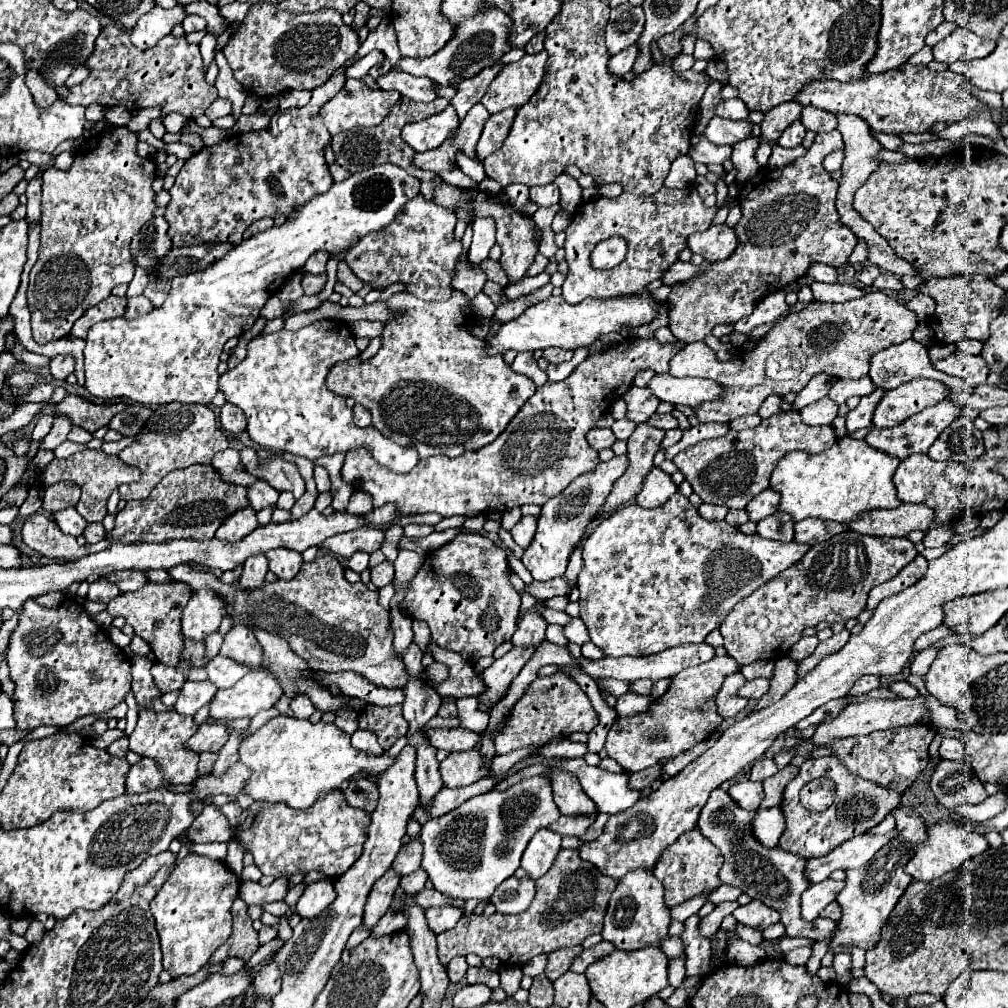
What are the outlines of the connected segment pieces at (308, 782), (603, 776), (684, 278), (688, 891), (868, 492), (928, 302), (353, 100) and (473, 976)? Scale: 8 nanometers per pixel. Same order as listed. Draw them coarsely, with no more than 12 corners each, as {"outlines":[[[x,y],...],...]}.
{"outlines":[[[280,714],[242,740],[254,800],[308,808],[358,772],[362,754],[334,724]],[[584,758],[544,760],[576,774],[602,814],[636,804],[642,790],[630,788],[628,772],[612,774]],[[674,262],[662,276],[662,284],[672,286],[688,282],[706,268],[708,262],[692,266],[690,262]],[[698,828],[660,854],[672,908],[722,884],[720,850]],[[844,436],[782,456],[770,488],[794,522],[900,504],[898,458]],[[916,294],[906,306],[918,322],[932,318],[936,304],[926,294]],[[346,80],[320,108],[330,134],[376,126],[398,100]],[[486,966],[468,968],[468,984],[498,988],[498,972]]]}

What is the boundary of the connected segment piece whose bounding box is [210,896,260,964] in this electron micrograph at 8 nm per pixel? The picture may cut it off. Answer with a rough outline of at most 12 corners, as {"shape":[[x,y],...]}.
{"shape":[[236,896],[234,930],[210,964],[224,958],[250,958],[258,950],[248,906]]}

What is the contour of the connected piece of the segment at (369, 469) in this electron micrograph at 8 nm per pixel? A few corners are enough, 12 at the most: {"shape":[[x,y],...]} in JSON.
{"shape":[[628,336],[536,388],[490,446],[410,474],[346,454],[374,508],[542,506],[598,452],[586,432],[684,346]]}

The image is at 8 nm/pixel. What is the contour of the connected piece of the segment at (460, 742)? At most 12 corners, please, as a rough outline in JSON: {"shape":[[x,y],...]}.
{"shape":[[430,728],[434,748],[448,752],[472,750],[480,742],[476,732]]}

